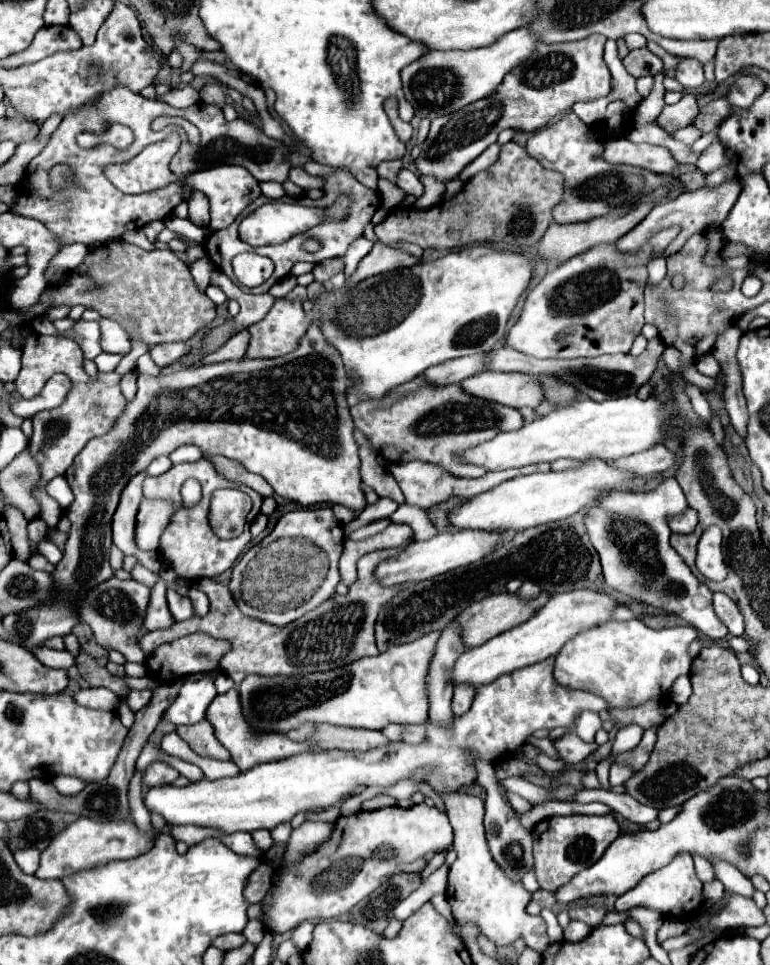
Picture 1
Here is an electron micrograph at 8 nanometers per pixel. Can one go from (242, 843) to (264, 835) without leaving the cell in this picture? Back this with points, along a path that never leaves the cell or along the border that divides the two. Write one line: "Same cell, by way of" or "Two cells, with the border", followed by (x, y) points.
Two cells, with the border (251, 833), (252, 838), (254, 839), (254, 844), (264, 854)

